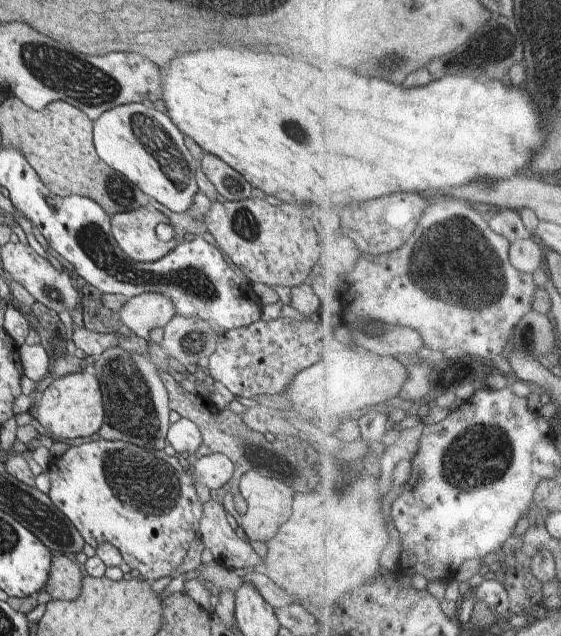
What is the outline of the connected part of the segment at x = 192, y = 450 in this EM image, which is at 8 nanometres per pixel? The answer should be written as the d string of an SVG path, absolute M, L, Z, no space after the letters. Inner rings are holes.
M181 417L175 424L170 425L166 439L170 452L188 456L197 453L201 446L202 434L191 420Z

